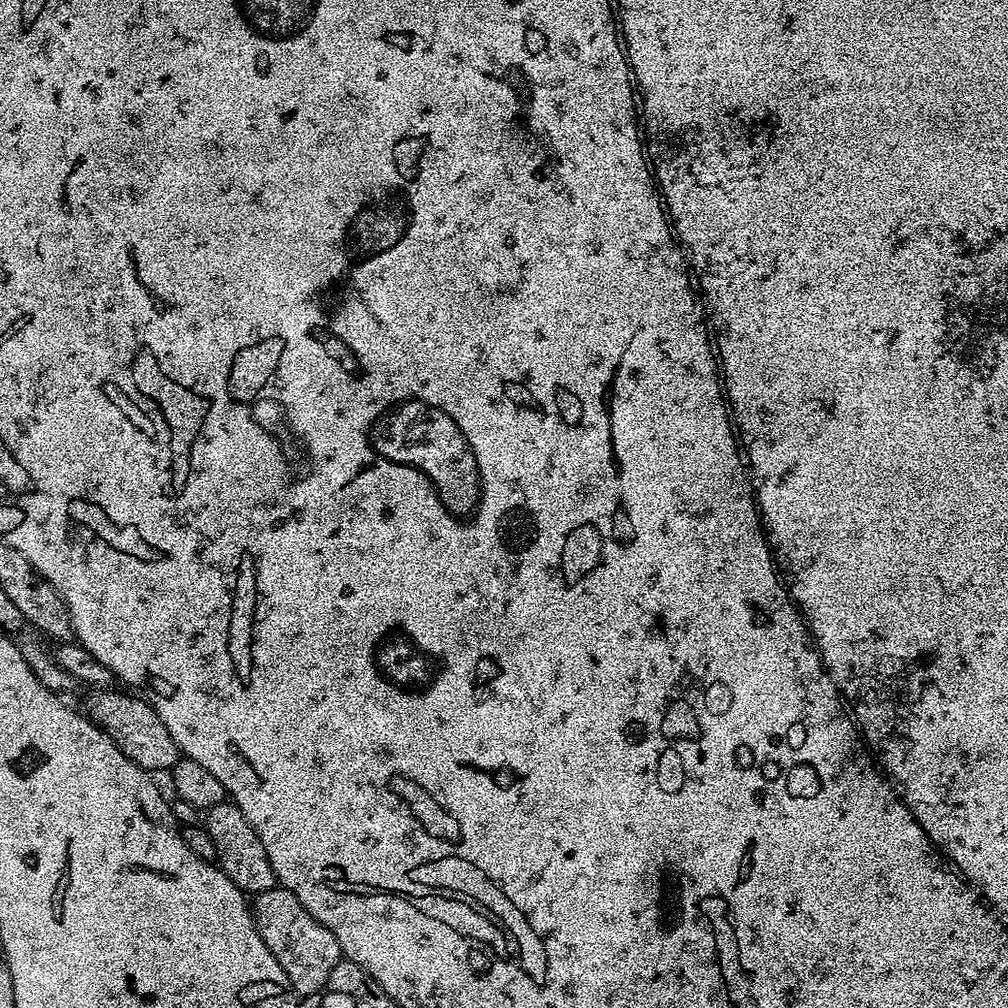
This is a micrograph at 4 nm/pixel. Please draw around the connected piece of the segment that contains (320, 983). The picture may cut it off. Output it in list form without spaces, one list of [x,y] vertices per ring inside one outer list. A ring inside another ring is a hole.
[[[279,886],[259,893],[251,901],[250,907],[258,934],[262,942],[266,942],[266,950],[270,950],[270,954],[278,958],[278,966],[286,970],[286,978],[290,978],[297,997],[305,998],[320,991],[323,993],[328,986],[330,970],[334,970],[342,958],[332,931],[308,913],[294,893]]]

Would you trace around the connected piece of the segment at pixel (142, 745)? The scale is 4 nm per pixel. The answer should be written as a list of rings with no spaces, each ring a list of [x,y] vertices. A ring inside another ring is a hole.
[[[96,690],[91,693],[92,701],[86,709],[92,723],[96,724],[111,740],[140,768],[149,774],[167,773],[182,758],[180,747],[170,738],[170,730],[162,726],[162,718],[136,694],[119,696],[116,690]]]

